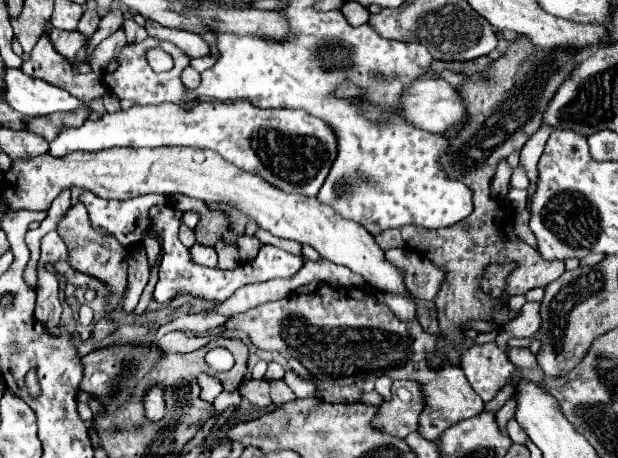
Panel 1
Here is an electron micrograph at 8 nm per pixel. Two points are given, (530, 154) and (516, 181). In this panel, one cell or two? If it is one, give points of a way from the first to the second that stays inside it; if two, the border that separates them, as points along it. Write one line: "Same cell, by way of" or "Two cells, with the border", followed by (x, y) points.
Two cells, with the border (519, 166), (521, 168), (524, 168), (524, 171), (526, 172), (528, 179), (531, 181), (530, 188), (527, 190)

